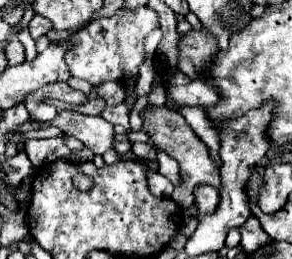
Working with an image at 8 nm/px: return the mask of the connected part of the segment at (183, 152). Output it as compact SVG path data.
M161 105L155 109L141 111L141 117L143 117L143 129L151 135L155 147L165 151L173 159L177 159L181 165L181 183L173 189L173 195L171 195L171 199L179 207L183 207L183 209L191 207L191 193L197 185L213 185L213 187L221 189L221 167L213 161L207 145L193 133L193 129L187 125L183 115Z

